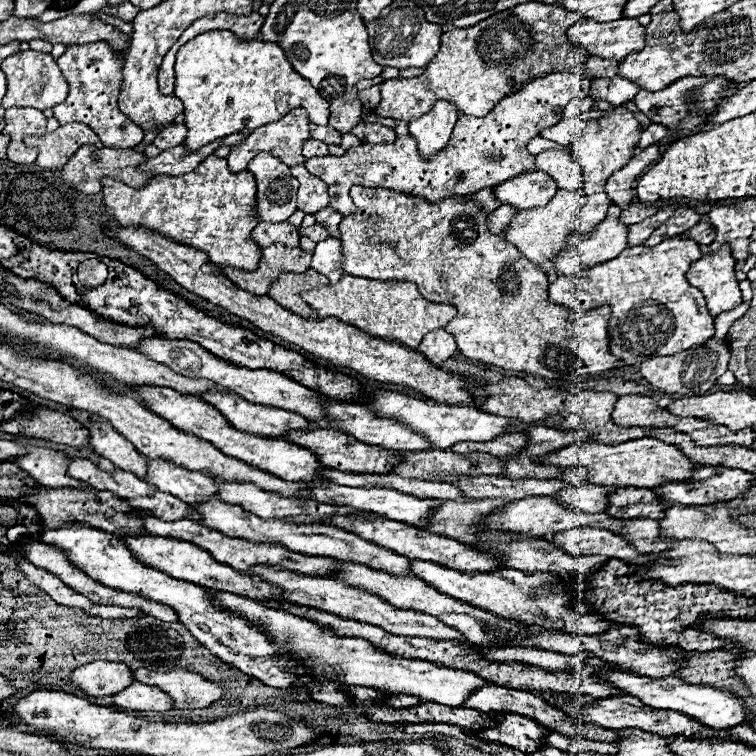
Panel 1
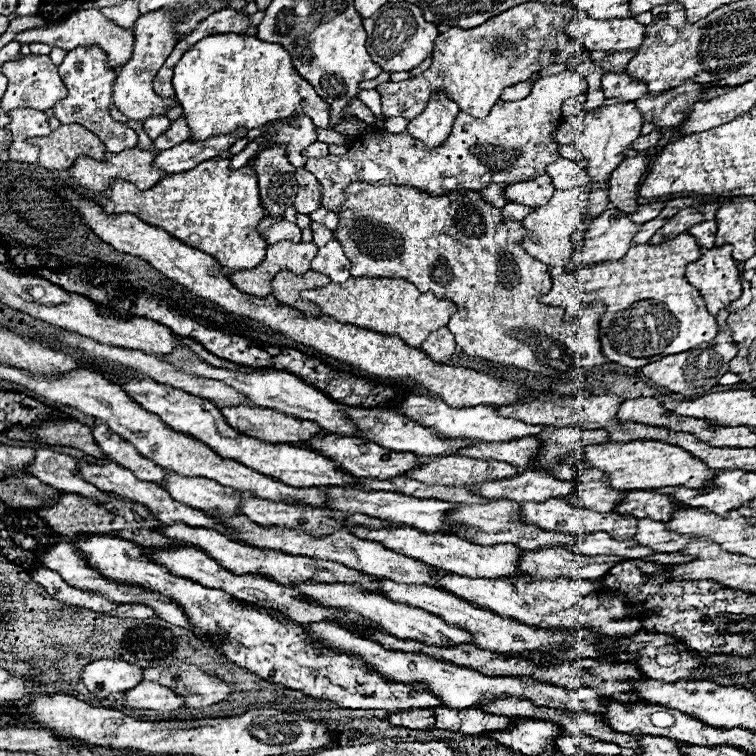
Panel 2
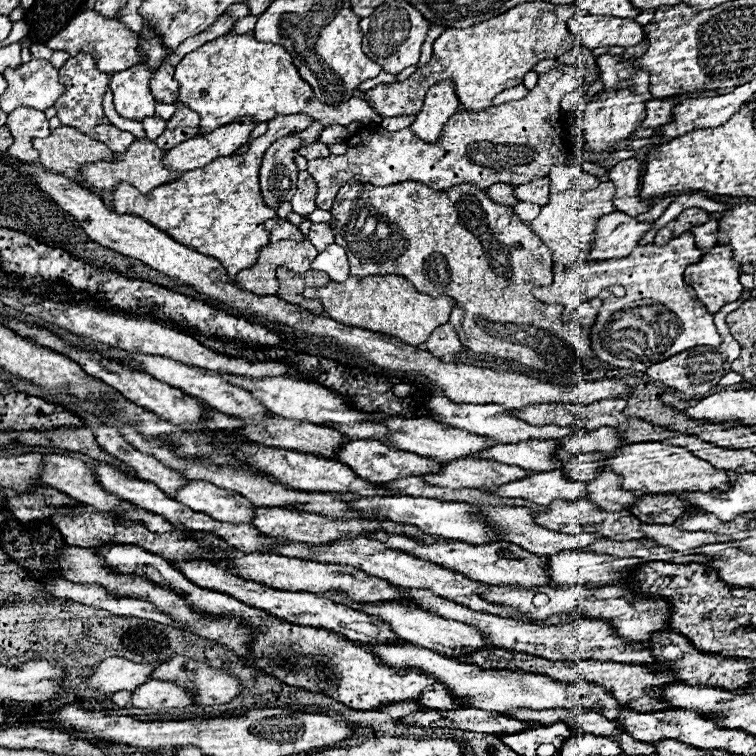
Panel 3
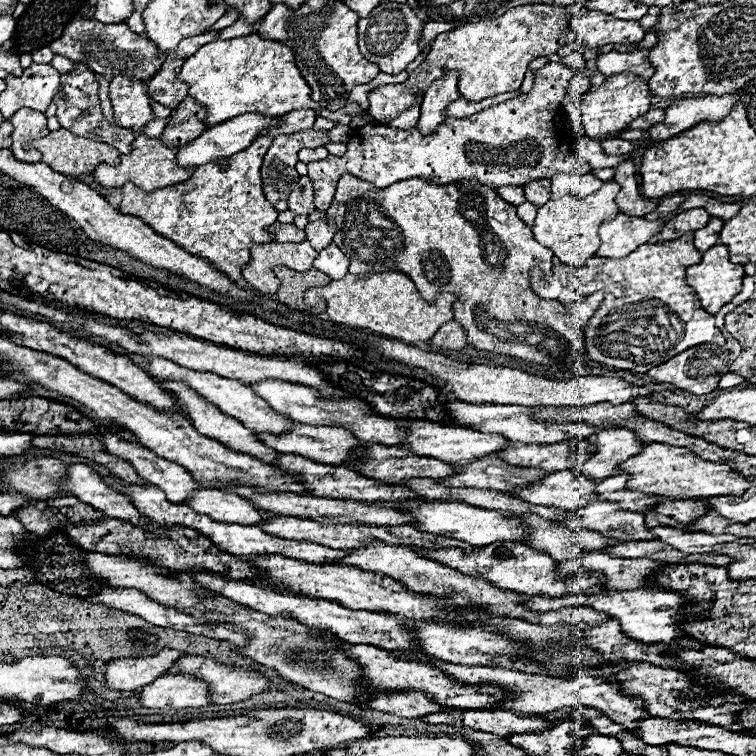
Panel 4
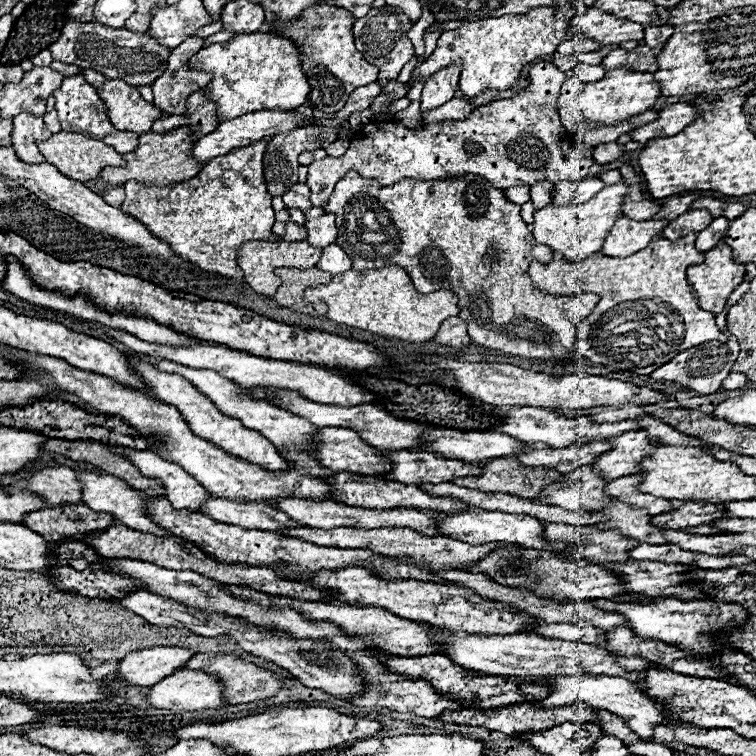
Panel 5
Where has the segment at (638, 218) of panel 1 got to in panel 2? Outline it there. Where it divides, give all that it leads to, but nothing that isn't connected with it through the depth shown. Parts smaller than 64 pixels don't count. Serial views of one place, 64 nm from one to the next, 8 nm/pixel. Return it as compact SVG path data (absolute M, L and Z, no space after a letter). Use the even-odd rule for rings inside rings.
M652 202L652 204L644 204L644 206L638 206L638 210L634 214L628 214L630 220L642 224L642 222L648 222L648 220L654 220L662 208L666 206L666 202Z

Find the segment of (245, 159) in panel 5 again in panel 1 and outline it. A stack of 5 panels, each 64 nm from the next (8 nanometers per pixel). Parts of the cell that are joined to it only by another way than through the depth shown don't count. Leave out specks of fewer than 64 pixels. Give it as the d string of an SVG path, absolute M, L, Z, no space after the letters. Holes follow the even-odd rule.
M208 156L196 170L182 176L160 174L136 190L120 180L104 178L104 204L122 226L144 226L174 242L208 254L214 264L254 270L262 248L250 238L256 218L256 180L250 172L232 174L224 158Z

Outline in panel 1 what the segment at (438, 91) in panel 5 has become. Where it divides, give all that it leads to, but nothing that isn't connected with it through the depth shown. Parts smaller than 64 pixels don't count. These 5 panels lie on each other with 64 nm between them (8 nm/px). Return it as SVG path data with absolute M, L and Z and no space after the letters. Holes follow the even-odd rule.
M438 100L430 112L408 124L408 132L418 140L418 150L422 156L434 156L434 152L448 144L456 118L458 108L446 100Z

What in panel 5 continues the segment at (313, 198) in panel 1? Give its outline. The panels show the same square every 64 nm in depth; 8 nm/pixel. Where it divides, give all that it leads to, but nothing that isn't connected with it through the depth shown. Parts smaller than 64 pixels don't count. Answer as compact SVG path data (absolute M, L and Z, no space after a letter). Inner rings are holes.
M294 184L284 196L282 196L284 204L288 208L298 208L298 210L308 210L312 208L310 204L310 190L306 184Z

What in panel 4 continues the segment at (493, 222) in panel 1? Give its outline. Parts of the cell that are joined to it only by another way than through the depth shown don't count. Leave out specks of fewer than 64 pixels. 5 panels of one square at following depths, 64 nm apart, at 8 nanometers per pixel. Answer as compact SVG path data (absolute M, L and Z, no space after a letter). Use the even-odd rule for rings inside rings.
M524 202L524 204L520 204L518 206L518 216L530 226L532 222L534 222L534 216L536 216L536 206L534 204L530 204L530 202Z

